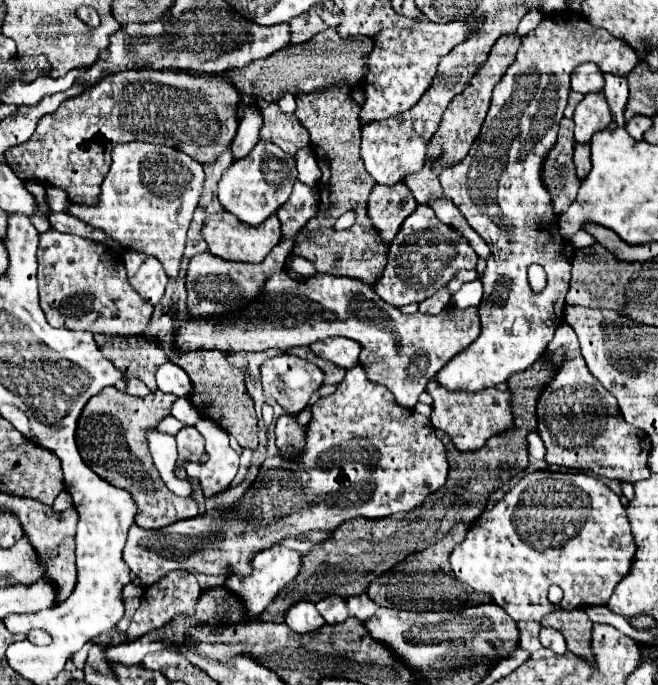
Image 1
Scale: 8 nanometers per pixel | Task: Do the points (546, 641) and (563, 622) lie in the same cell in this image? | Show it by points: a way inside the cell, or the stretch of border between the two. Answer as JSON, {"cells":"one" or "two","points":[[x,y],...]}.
{"cells":"two","points":[[542,627],[550,627],[556,629],[565,638],[566,648],[568,652]]}

